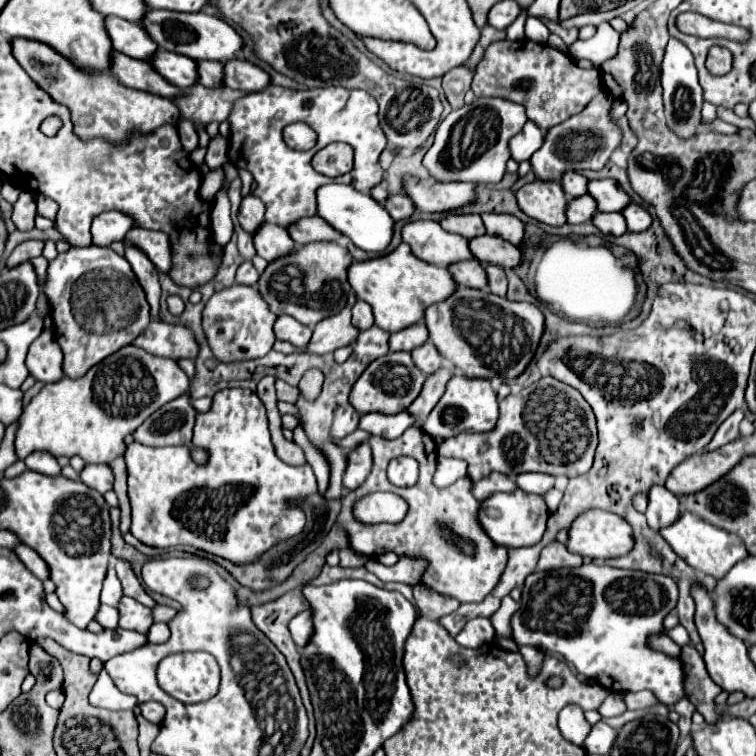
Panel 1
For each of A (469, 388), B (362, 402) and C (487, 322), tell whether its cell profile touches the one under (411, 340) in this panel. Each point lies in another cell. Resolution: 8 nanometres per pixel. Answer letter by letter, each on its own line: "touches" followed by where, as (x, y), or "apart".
A: apart
B: touches (400, 350)
C: touches (427, 329)

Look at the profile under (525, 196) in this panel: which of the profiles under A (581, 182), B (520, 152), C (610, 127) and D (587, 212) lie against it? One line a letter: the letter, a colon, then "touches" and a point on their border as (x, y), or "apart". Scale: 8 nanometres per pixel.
A: touches (563, 191)
B: apart
C: touches (548, 181)
D: touches (565, 210)

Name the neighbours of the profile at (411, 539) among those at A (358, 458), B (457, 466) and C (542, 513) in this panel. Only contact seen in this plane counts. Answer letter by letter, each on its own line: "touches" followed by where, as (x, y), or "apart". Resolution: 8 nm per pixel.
A: touches (371, 467)
B: touches (433, 475)
C: touches (485, 531)

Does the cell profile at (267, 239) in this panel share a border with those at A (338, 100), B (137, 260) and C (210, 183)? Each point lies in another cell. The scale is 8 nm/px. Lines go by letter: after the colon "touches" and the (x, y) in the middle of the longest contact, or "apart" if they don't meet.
A: touches (276, 224)
B: apart
C: apart

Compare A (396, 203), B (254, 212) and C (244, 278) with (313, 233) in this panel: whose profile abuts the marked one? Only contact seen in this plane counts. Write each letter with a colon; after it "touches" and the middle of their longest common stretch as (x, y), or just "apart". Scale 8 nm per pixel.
A: apart
B: apart
C: apart

